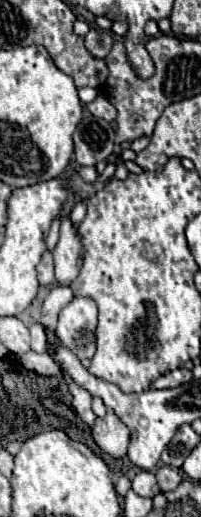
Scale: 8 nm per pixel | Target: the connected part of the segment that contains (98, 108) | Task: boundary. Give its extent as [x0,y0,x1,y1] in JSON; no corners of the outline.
[85,94,117,122]

